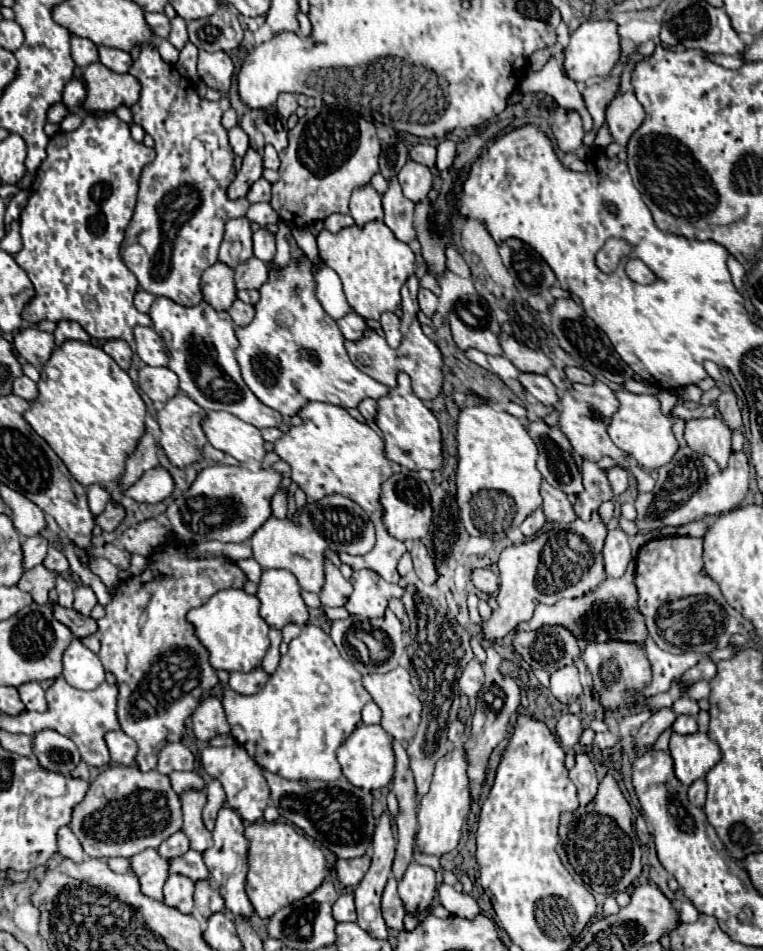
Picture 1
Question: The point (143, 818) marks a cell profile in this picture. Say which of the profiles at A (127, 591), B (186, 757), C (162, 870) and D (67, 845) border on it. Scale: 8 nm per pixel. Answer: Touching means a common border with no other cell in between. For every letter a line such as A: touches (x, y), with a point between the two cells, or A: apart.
A: touches (143, 770)
B: touches (161, 772)
C: touches (143, 850)
D: touches (78, 840)

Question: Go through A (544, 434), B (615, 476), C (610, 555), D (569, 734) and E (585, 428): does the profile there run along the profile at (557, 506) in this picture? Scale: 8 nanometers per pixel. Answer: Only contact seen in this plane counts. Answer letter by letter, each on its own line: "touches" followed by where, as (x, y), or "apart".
A: touches (554, 487)
B: apart
C: apart
D: apart
E: apart

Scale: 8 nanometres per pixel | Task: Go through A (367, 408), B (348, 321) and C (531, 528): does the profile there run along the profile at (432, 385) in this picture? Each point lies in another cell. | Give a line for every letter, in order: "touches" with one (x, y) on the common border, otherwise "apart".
A: apart
B: touches (357, 339)
C: apart

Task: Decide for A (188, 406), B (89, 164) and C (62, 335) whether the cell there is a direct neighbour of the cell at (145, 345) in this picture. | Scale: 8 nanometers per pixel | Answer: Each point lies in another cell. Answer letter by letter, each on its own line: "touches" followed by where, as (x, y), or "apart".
A: apart
B: touches (143, 325)
C: apart

